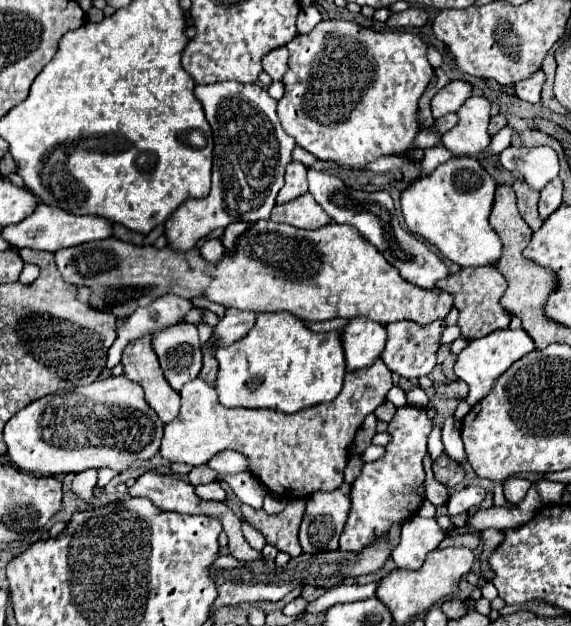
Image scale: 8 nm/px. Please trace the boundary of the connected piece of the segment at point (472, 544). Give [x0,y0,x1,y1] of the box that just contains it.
[439,534,479,550]

